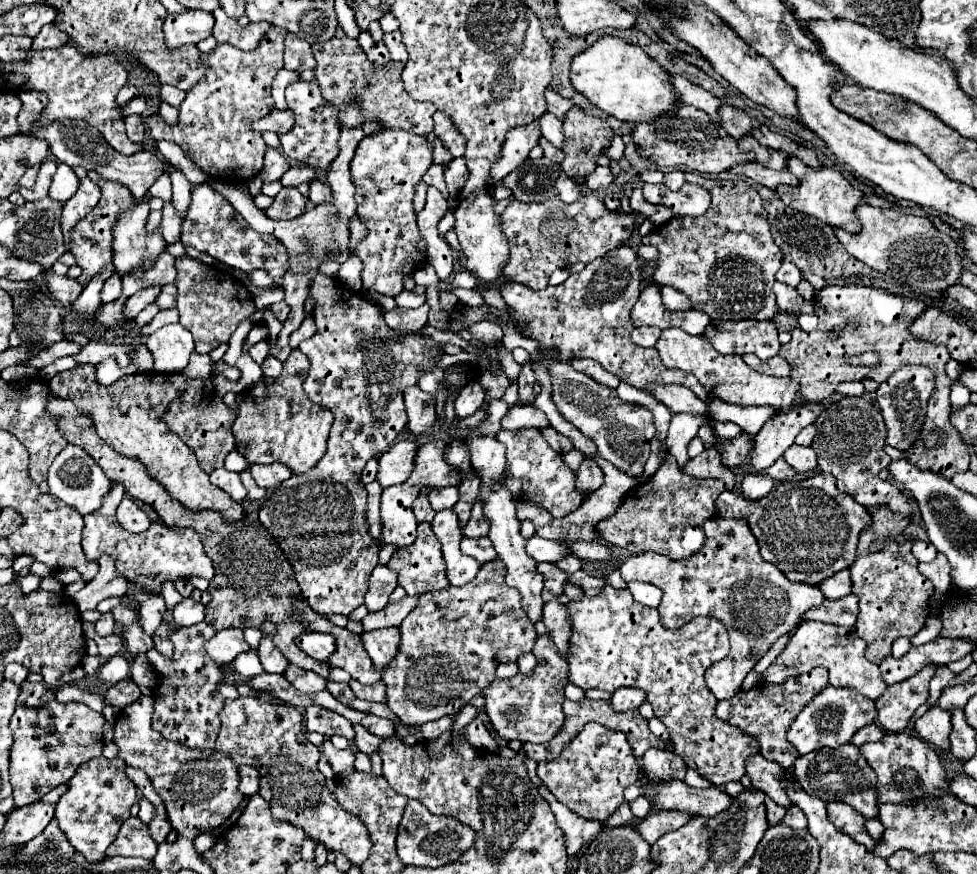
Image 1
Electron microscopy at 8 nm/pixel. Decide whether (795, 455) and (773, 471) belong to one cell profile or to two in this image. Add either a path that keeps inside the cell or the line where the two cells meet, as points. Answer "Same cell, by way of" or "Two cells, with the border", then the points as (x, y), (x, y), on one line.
Two cells, with the border (783, 457), (786, 459), (786, 462), (788, 462), (788, 464), (790, 464), (790, 466), (792, 466), (794, 470), (796, 470), (797, 475), (799, 477)

